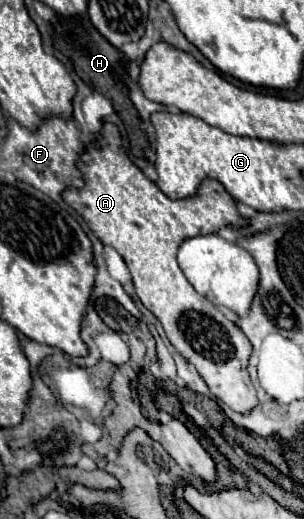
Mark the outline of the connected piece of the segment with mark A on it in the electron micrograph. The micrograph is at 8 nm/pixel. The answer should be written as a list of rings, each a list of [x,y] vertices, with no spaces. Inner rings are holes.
[[[104,124],[102,140],[90,144],[86,156],[82,156],[86,186],[82,190],[66,190],[64,200],[86,218],[88,226],[106,246],[122,256],[134,278],[138,298],[160,320],[170,344],[180,356],[194,364],[210,392],[234,412],[248,414],[258,406],[256,390],[248,376],[250,340],[232,320],[192,288],[176,264],[176,252],[184,240],[216,234],[224,226],[246,228],[248,220],[240,216],[236,200],[226,188],[212,178],[202,182],[196,196],[170,200],[120,148],[122,134],[118,126]]]

